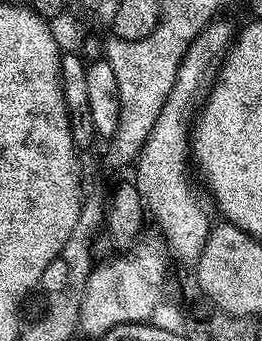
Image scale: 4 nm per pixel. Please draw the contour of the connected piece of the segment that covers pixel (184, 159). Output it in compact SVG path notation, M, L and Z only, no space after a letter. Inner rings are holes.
M218 20L207 26L202 37L197 38L188 48L178 69L176 84L172 84L172 92L160 112L160 120L156 120L144 148L138 153L138 175L132 178L149 217L151 214L158 221L158 226L166 237L165 245L171 251L179 250L190 256L196 256L204 248L206 237L212 229L212 221L210 222L210 214L206 211L201 196L194 191L194 182L190 179L192 150L189 145L186 147L186 133L191 133L192 123L200 107L210 98L211 91L215 88L224 62L223 55L227 53L231 38L232 34L230 36L226 31L225 24Z

